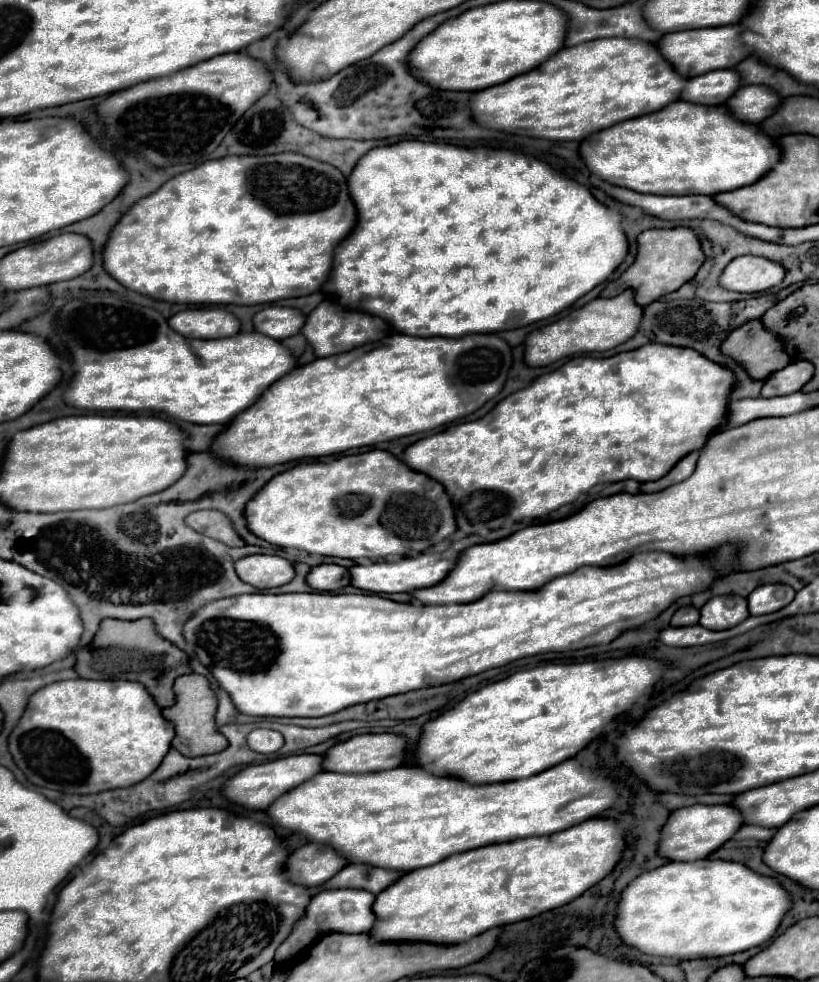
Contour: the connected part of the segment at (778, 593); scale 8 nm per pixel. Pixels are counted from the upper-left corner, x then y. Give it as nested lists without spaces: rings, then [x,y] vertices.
[[[761,585],[747,599],[749,613],[751,615],[775,613],[777,609],[783,609],[785,605],[789,605],[793,597],[795,597],[795,591],[789,585]]]

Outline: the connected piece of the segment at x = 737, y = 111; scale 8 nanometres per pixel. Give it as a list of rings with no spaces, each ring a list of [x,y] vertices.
[[[745,85],[733,93],[725,107],[737,121],[759,125],[777,109],[779,101],[781,99],[763,85]]]

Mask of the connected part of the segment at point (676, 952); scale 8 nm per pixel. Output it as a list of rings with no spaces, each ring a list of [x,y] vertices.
[[[671,861],[635,877],[617,905],[621,941],[655,957],[725,957],[763,945],[773,937],[791,907],[787,891],[775,879],[757,875],[733,861]]]

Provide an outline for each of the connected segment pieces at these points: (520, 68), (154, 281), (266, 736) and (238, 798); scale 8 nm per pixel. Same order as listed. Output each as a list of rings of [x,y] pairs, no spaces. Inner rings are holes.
[[[499,1],[473,7],[457,17],[451,17],[449,21],[443,21],[433,33],[423,37],[417,43],[417,49],[409,53],[409,65],[413,65],[413,73],[417,73],[421,81],[429,81],[429,85],[437,85],[437,89],[481,91],[539,67],[553,53],[563,49],[565,23],[567,17],[563,11],[541,1]]]
[[[277,153],[263,157],[247,157],[247,155],[231,155],[215,161],[205,161],[199,167],[185,171],[167,183],[163,183],[155,193],[135,201],[131,209],[119,219],[117,227],[109,235],[109,241],[103,247],[103,269],[113,275],[123,287],[147,295],[151,299],[183,303],[183,305],[261,305],[275,303],[289,297],[301,297],[315,291],[321,291],[321,285],[327,281],[331,271],[333,249],[341,243],[355,227],[355,205],[347,191],[347,179],[329,163],[309,159],[299,153]]]
[[[253,729],[247,735],[247,745],[257,753],[275,753],[283,747],[283,735],[271,729]]]
[[[291,755],[291,757],[283,757],[283,759],[275,759],[263,765],[247,765],[245,769],[241,769],[239,773],[235,773],[231,779],[225,781],[225,787],[221,789],[223,797],[227,801],[231,801],[233,805],[245,807],[245,809],[267,809],[277,797],[281,797],[283,793],[291,791],[293,787],[301,785],[303,781],[311,779],[313,775],[321,773],[321,755]]]

